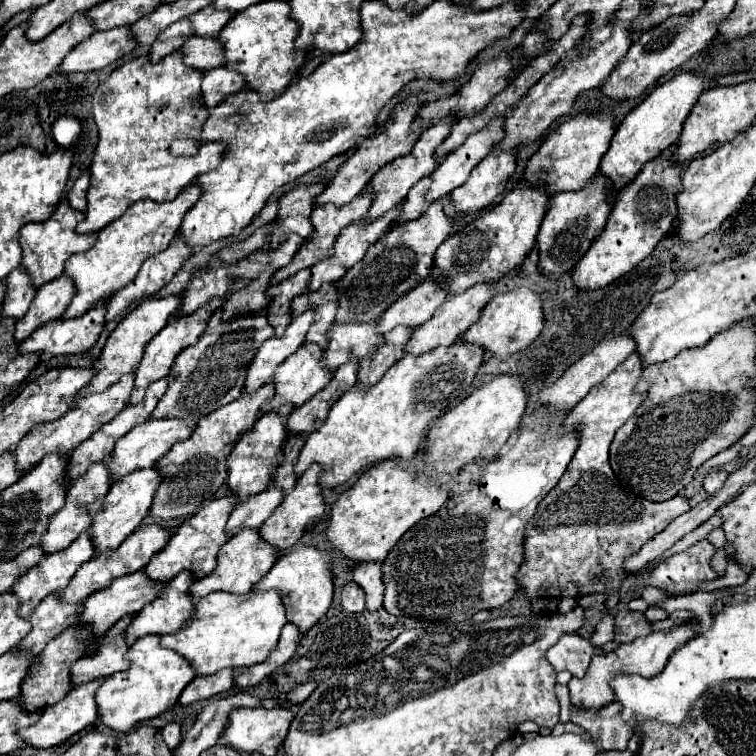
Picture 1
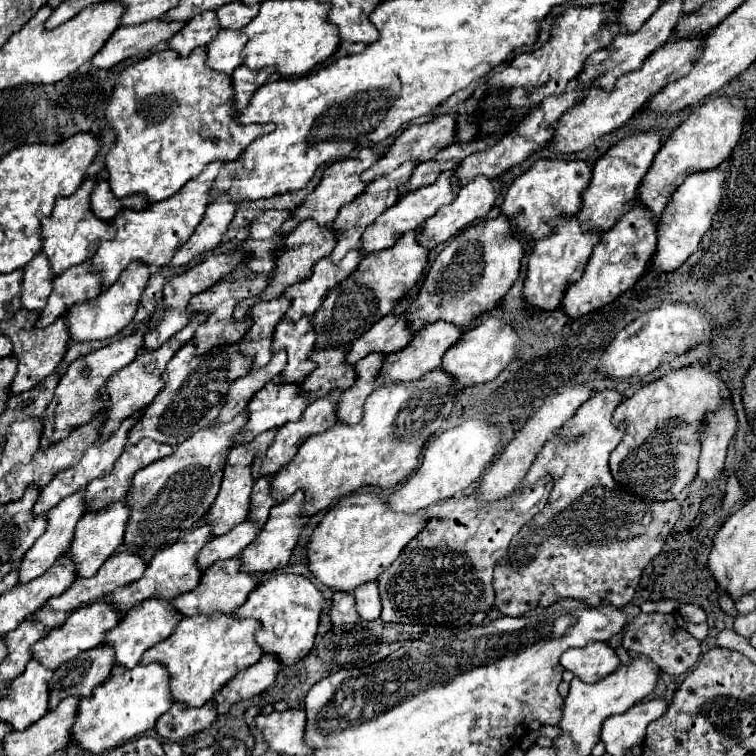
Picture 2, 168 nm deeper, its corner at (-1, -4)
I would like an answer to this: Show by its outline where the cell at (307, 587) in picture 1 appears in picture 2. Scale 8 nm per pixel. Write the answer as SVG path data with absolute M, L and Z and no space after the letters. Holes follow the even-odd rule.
M289 573L275 575L265 585L255 587L249 599L237 611L233 611L233 617L251 617L261 621L261 629L255 635L257 645L263 649L263 653L275 653L281 665L293 665L311 651L323 605L323 595L309 579L305 579L303 575Z

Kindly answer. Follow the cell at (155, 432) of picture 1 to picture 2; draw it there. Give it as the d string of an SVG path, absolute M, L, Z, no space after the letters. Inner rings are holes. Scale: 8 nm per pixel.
M141 439L139 445L127 447L123 455L117 459L109 475L91 481L85 487L85 511L87 513L99 511L123 499L127 493L127 485L131 485L131 479L137 469L143 469L151 465L153 461L159 461L171 453L173 453L171 445L155 443L151 439Z

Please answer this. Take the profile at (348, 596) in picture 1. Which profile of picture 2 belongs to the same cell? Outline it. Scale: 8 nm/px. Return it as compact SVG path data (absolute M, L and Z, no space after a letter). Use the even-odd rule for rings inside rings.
M337 591L333 595L331 601L331 609L329 609L329 619L335 627L343 627L347 623L355 623L359 619L357 611L355 611L355 599L351 593L343 593Z

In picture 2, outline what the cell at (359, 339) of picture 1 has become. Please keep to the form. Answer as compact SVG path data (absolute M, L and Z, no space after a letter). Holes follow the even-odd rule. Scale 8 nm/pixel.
M315 349L309 359L315 363L315 369L299 385L301 393L307 393L311 401L325 397L333 389L347 391L355 381L355 371L351 365L345 365L345 349Z

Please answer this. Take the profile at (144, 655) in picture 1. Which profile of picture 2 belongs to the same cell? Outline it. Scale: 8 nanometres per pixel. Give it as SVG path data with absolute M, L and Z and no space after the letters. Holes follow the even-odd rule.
M151 663L145 667L137 665L129 671L123 667L115 667L111 671L111 677L103 681L99 689L93 689L93 697L79 701L77 717L71 727L71 743L87 753L101 755L103 751L123 745L125 741L153 729L157 719L173 703L167 683L167 669L159 663Z

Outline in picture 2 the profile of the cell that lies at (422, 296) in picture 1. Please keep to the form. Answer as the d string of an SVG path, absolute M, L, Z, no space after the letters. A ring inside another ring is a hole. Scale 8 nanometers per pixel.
M387 315L381 321L377 321L375 327L371 327L367 333L363 333L351 345L351 349L345 353L345 361L349 365L355 365L357 361L367 357L369 353L381 353L381 355L397 353L411 339L413 339L413 333L407 327L405 315L399 315L399 317Z

